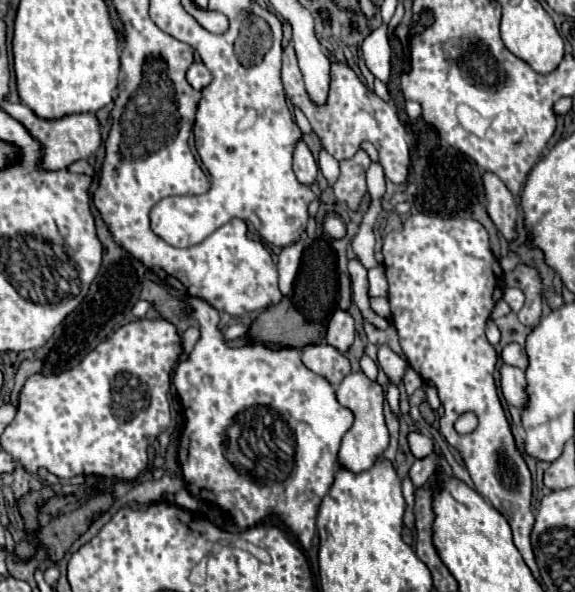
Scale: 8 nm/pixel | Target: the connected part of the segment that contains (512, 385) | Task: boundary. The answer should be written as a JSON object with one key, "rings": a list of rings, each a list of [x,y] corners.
{"rings":[[[501,366],[501,392],[509,406],[525,408],[529,404],[529,394],[525,392],[525,372],[513,366]]]}

